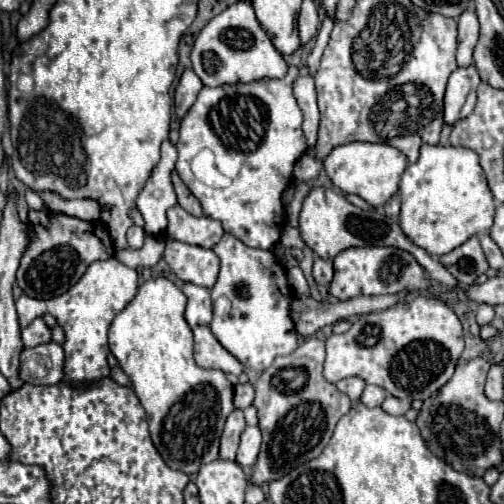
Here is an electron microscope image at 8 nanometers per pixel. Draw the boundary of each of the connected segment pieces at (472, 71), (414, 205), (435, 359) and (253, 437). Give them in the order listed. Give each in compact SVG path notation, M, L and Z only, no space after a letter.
M474 64L456 68L448 78L448 88L444 96L444 122L456 124L466 118L476 104L476 88L480 84L480 76Z
M422 144L420 158L404 170L400 182L400 228L428 254L442 256L452 252L470 236L492 226L494 196L478 160L478 154L464 146Z
M416 296L414 300L396 304L394 308L360 316L346 334L332 334L330 338L326 338L324 378L328 382L338 382L348 376L360 376L366 384L382 386L396 398L426 400L452 378L462 350L462 324L452 306L436 296Z
M246 426L246 430L242 432L242 438L240 438L240 448L238 448L236 462L240 466L252 466L254 460L258 458L260 442L262 442L260 428L258 426Z

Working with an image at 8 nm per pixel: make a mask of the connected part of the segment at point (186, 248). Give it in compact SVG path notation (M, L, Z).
M166 242L164 260L178 280L212 288L218 278L218 256L202 246L184 242Z

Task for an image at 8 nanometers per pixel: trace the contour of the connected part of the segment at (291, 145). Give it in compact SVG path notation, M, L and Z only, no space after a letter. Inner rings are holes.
M290 66L282 80L256 80L218 88L204 86L198 100L180 122L176 172L200 200L204 214L222 222L224 232L236 236L250 248L268 250L280 240L284 228L284 206L280 196L292 180L296 160L308 150L302 132L302 110L292 92L296 74L296 66ZM212 106L214 122L210 120ZM202 148L210 148L216 154L216 168L232 178L232 186L212 188L194 178L190 162Z

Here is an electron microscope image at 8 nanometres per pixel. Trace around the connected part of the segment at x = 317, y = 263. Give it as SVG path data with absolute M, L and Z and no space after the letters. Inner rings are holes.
M314 258L314 280L316 284L330 284L332 282L332 260Z

